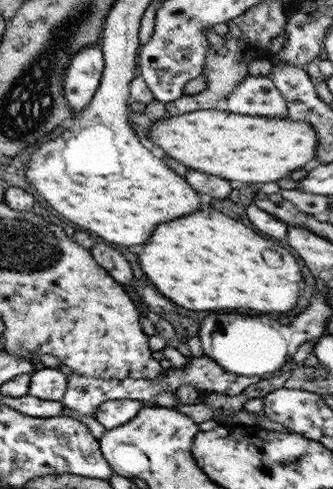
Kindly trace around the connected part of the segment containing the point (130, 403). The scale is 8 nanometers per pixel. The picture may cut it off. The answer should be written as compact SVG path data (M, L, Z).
M108 400L97 405L94 410L94 419L109 430L125 424L141 409L143 401L139 400Z

